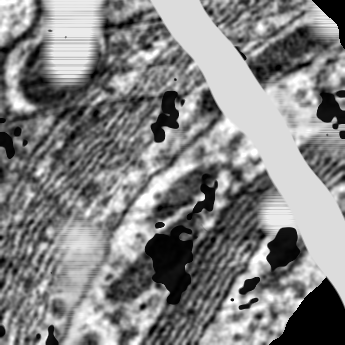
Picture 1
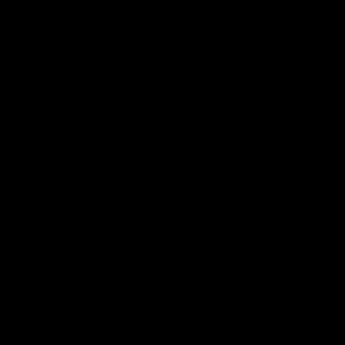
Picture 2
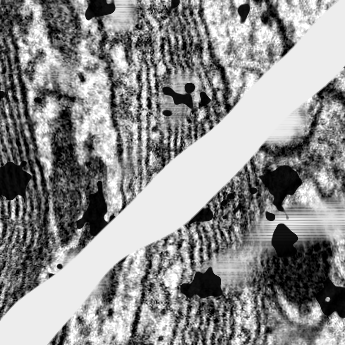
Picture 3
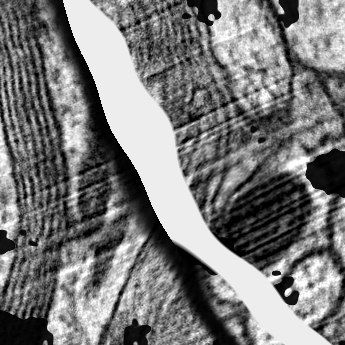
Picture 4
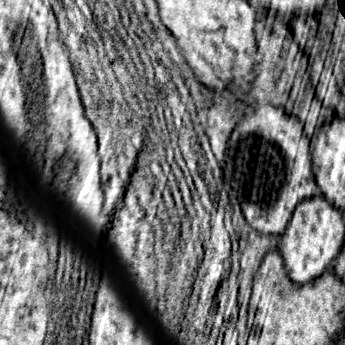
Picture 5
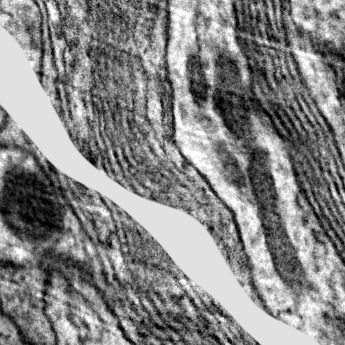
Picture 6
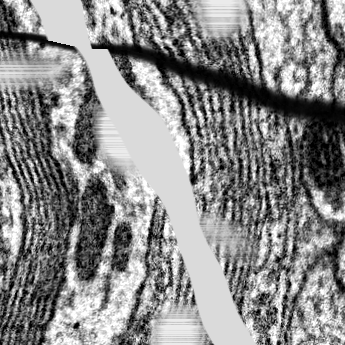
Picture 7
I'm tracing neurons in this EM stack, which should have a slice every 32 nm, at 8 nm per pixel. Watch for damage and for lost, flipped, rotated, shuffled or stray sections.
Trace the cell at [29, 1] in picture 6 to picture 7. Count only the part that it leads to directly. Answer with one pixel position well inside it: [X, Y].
[329, 335]

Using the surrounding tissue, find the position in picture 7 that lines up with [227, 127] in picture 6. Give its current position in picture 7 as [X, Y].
[105, 188]

